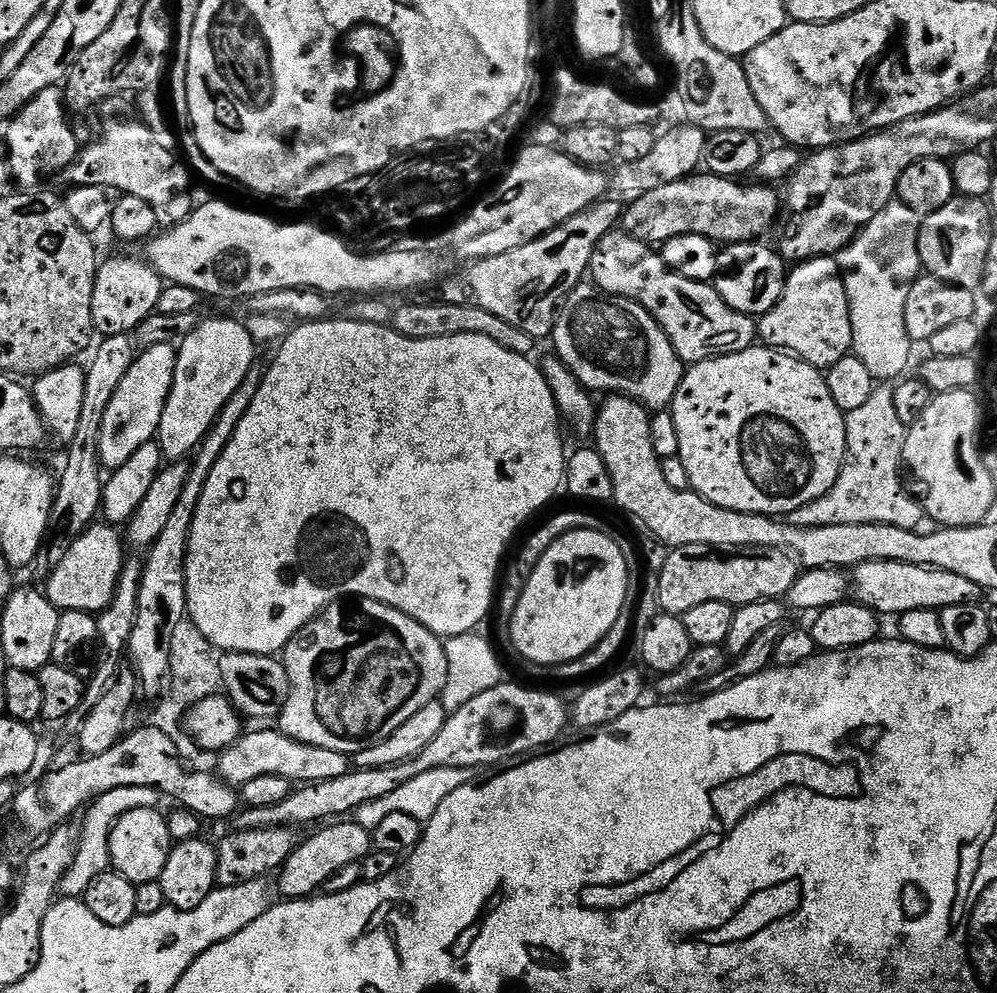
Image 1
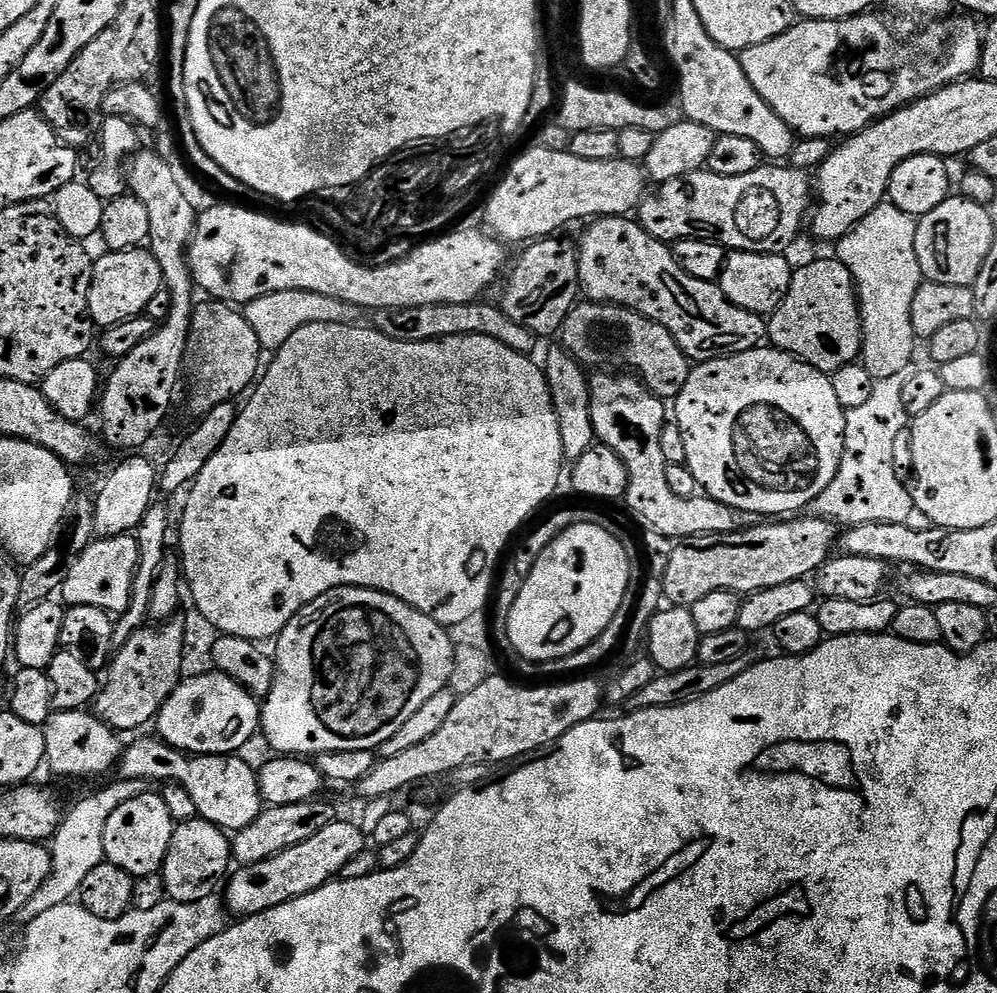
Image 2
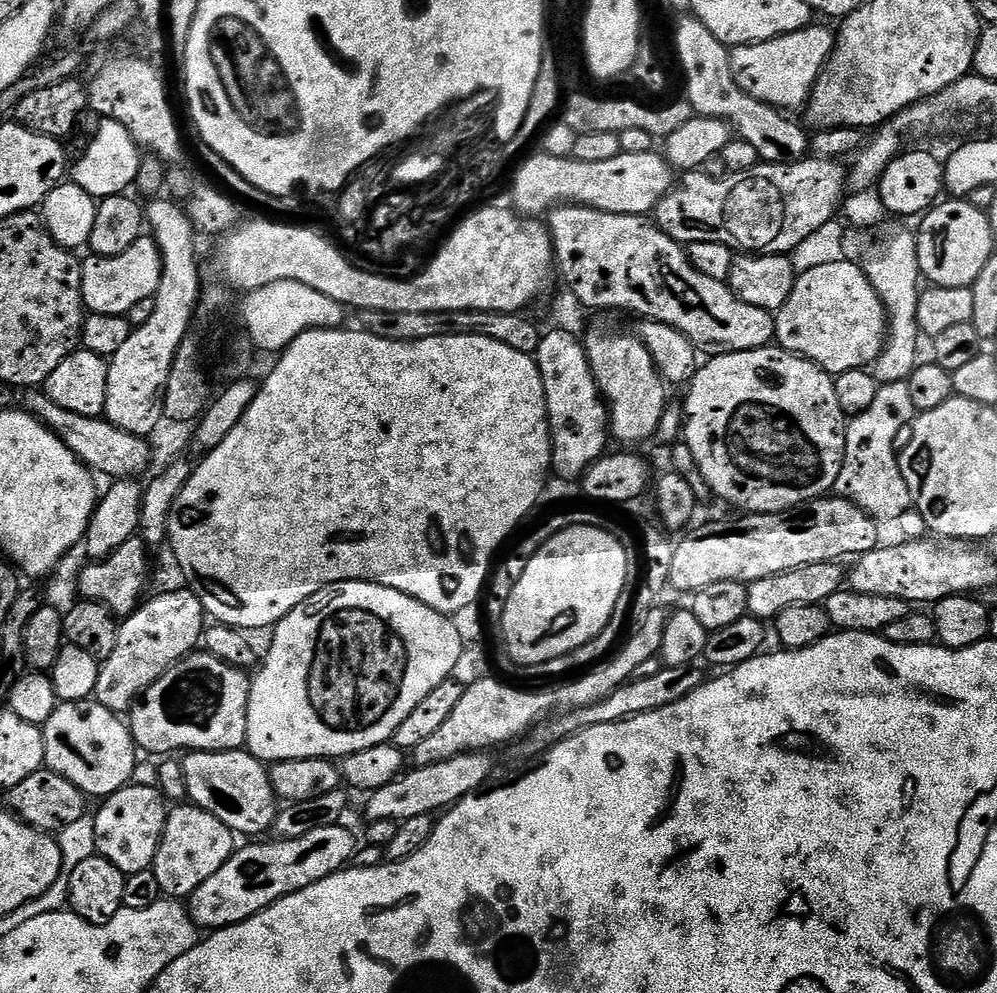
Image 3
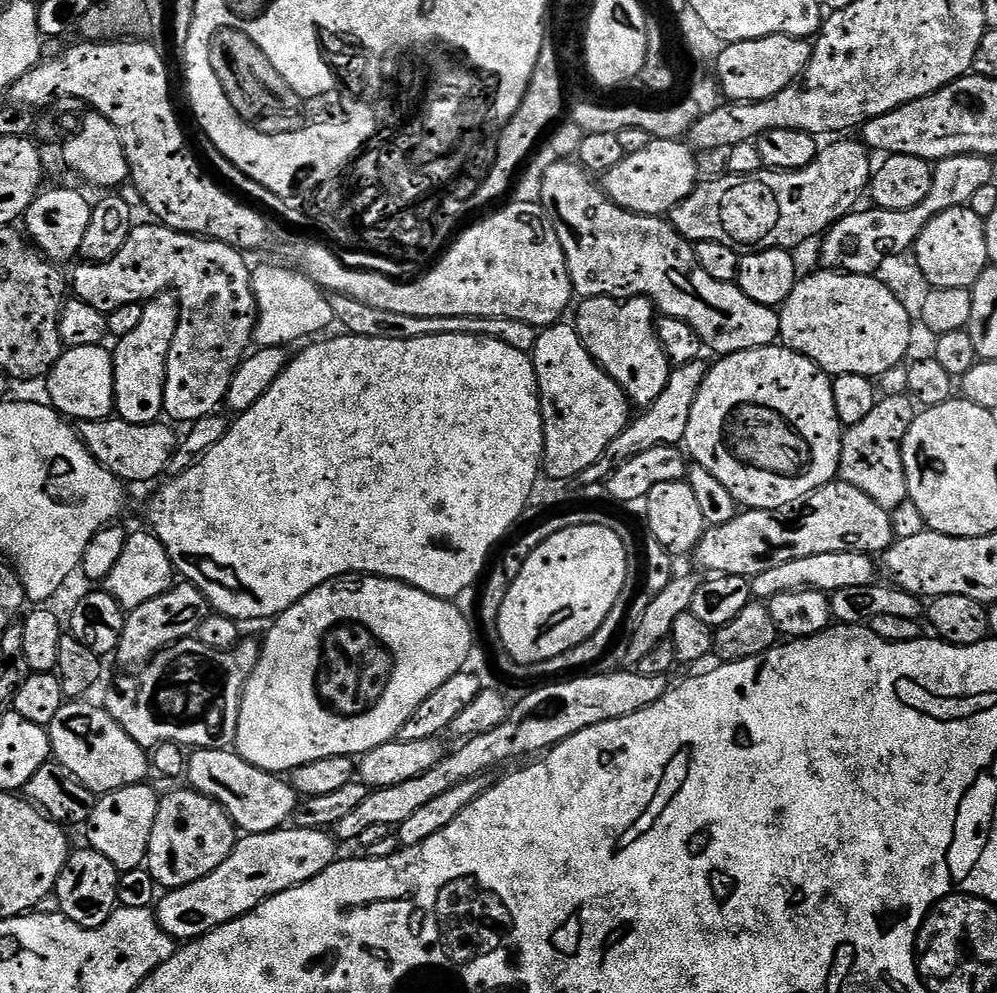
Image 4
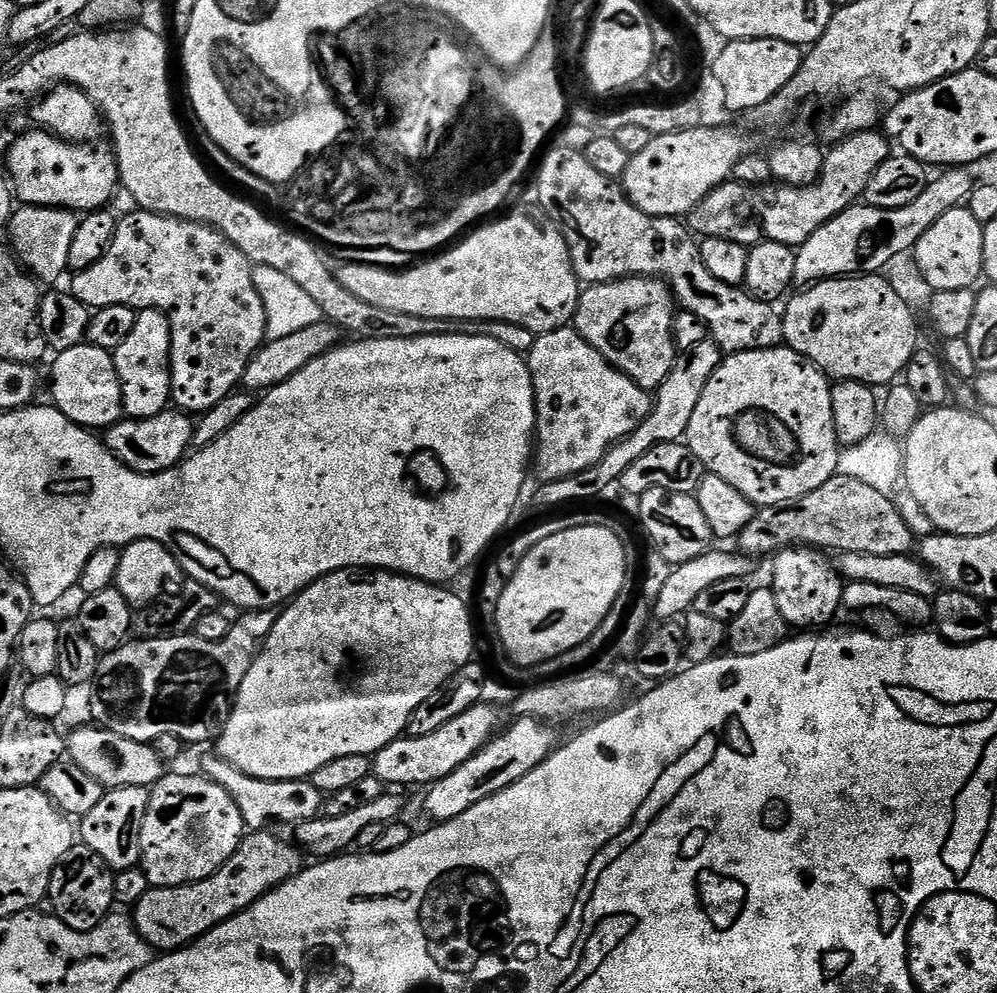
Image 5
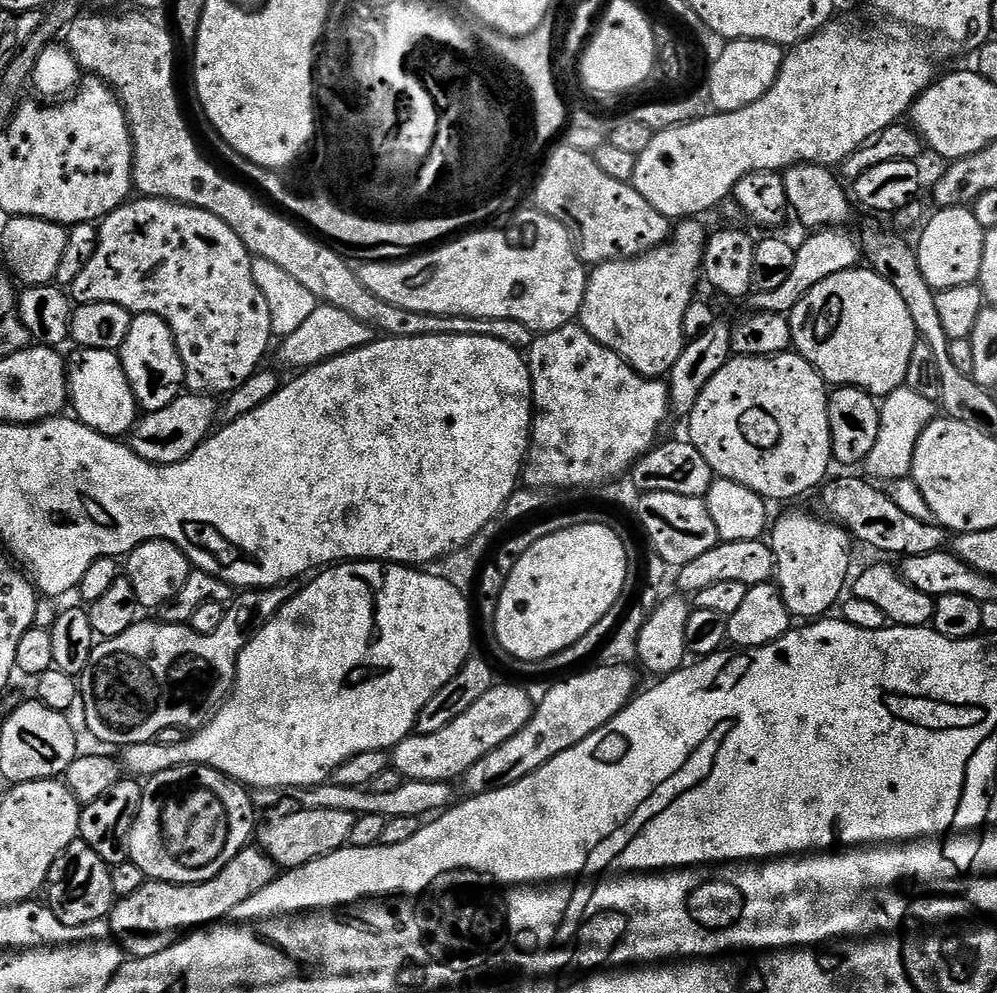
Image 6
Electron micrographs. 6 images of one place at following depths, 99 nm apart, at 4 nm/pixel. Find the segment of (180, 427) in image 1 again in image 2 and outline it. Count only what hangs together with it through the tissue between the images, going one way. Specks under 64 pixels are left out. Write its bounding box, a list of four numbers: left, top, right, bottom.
[186,298,262,414]

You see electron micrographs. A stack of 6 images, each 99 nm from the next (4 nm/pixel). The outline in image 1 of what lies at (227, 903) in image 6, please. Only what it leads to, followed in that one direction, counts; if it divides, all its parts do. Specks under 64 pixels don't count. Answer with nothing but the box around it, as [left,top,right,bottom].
[279,822,373,898]

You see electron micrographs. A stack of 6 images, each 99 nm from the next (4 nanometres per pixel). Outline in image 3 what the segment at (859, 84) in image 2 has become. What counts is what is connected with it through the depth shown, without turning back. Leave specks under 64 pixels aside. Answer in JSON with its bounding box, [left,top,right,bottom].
[730,26,833,110]

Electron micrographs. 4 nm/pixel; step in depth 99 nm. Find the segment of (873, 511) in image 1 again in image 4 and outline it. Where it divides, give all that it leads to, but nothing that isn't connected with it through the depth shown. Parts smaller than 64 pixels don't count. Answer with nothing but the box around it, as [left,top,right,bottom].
[838,394,918,510]

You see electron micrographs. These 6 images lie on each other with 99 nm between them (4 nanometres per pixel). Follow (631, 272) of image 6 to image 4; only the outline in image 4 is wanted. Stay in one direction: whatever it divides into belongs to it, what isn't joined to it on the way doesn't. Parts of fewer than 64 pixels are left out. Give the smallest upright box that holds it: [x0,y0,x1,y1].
[574,296,670,406]

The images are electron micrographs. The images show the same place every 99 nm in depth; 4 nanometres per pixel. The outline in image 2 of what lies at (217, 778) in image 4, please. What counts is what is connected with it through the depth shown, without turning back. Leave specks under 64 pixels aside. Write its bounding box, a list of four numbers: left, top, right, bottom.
[118,738,262,834]

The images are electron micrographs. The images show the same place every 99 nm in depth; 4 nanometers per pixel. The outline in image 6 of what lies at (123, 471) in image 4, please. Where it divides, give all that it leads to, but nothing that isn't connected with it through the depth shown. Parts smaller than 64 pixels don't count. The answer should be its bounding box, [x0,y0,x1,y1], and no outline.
[126,394,218,464]

